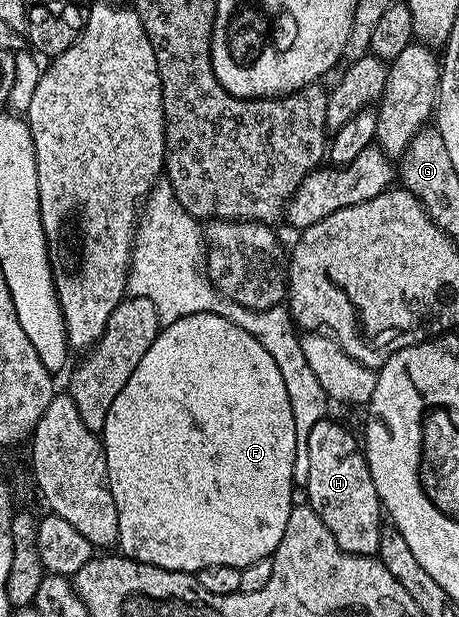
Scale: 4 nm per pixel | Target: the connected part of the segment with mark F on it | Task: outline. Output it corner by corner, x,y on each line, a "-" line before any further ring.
198,313
185,315
185,319
177,319
177,323
163,325
149,351
145,351
141,363
137,363
137,371
129,375
129,383
125,383
117,399
113,399
113,407
109,407
105,415
101,440
107,460
107,486
117,507
117,549
122,556
169,571
197,575
205,567
244,569
249,563
257,563
257,559
271,557
281,543
281,535
285,535
285,527
293,508
291,491
297,452
293,411
289,407
289,395
285,395
285,379
281,379
281,371
277,371
273,355
269,355
269,351
265,351
265,347
261,347
261,343
257,343
249,331
241,331
237,323
216,313

